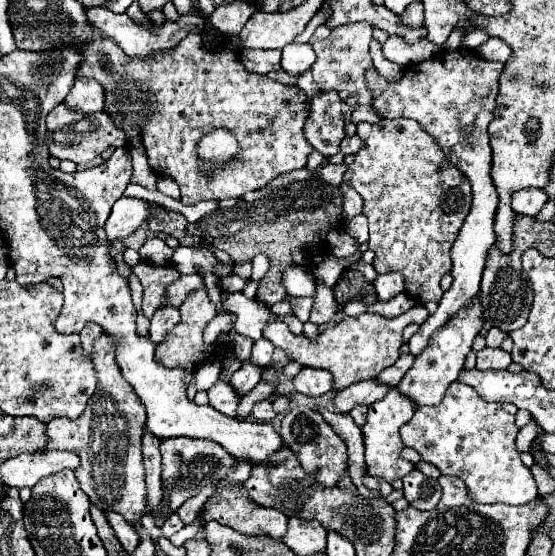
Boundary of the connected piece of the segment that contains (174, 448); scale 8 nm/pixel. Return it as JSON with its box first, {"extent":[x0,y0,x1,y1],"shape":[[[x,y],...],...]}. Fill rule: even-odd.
{"extent":[150,438,234,528],"shape":[[[164,438],[160,444],[162,452],[162,486],[166,490],[166,502],[162,500],[156,508],[150,510],[150,516],[156,516],[156,526],[160,528],[168,514],[176,512],[188,498],[196,496],[202,486],[206,484],[218,484],[232,468],[234,458],[216,442],[212,440],[196,440],[196,438]],[[168,504],[168,514],[162,510],[162,506]]]}

